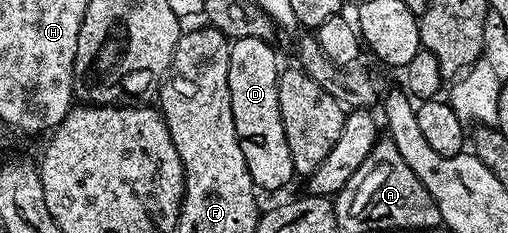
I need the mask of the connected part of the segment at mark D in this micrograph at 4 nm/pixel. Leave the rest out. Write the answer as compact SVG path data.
M237 37L229 44L230 107L234 111L234 127L246 167L257 190L280 189L294 178L296 168L290 159L290 147L286 143L286 131L282 127L282 111L278 107L278 79L281 66L276 66L273 46L262 39Z

